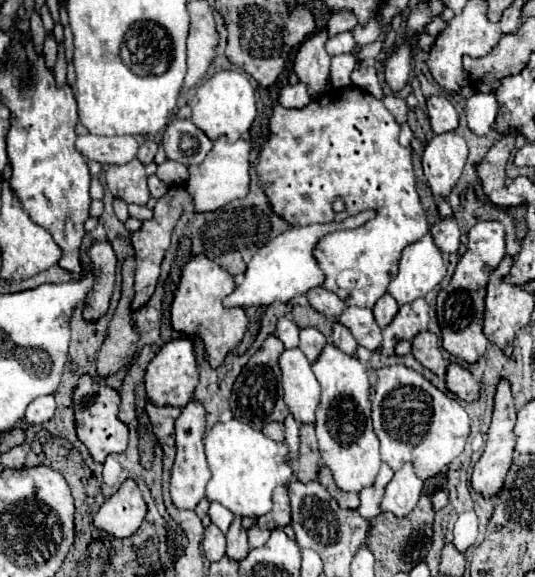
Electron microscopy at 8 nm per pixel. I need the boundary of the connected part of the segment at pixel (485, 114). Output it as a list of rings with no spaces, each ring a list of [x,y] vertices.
[[[476,92],[466,102],[468,128],[478,136],[486,136],[494,128],[498,114],[500,114],[500,102],[496,100],[496,96],[492,92],[488,92],[488,94]]]

